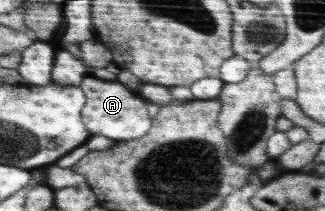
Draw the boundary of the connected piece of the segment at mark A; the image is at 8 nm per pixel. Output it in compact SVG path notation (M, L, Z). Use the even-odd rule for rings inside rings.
M90 74L79 84L87 96L87 104L84 106L84 125L91 134L111 136L118 140L131 140L141 138L149 126L151 118L147 114L147 104L145 100L137 98L131 90L127 90L119 82L105 82Z

